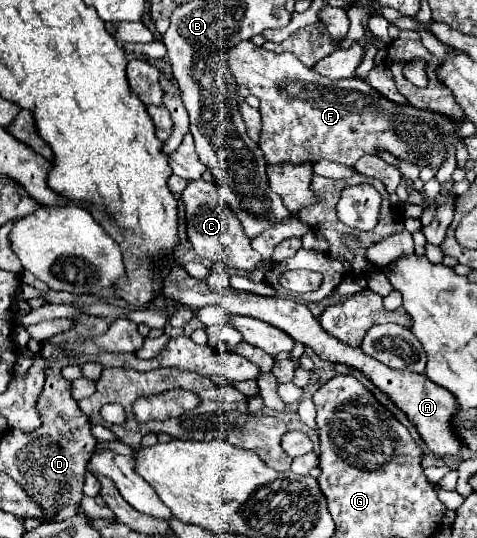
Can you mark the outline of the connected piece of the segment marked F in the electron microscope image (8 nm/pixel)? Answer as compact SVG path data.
M241 41L225 51L223 61L235 83L247 87L261 101L263 131L259 149L269 163L315 163L329 159L353 167L359 157L375 155L375 149L383 149L401 161L437 171L445 149L455 145L459 125L449 117L421 111L413 105L395 105L359 77L329 81L297 61L293 53L277 55L251 41Z

